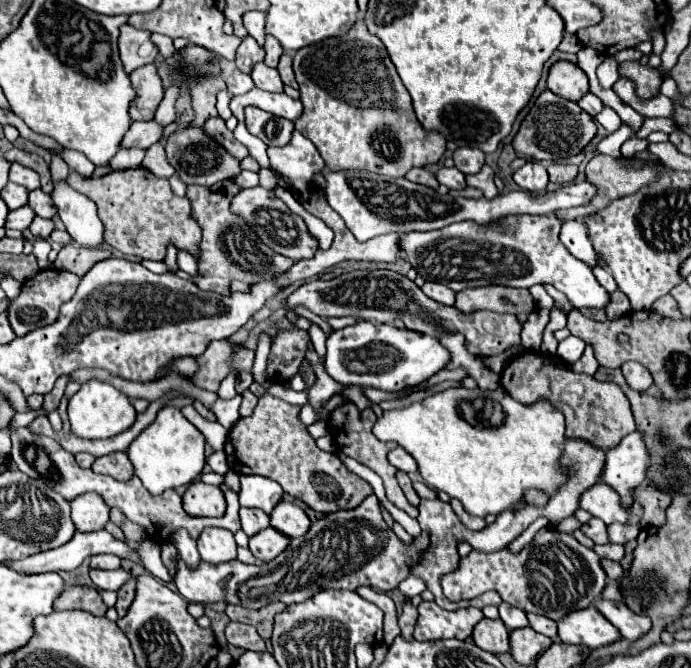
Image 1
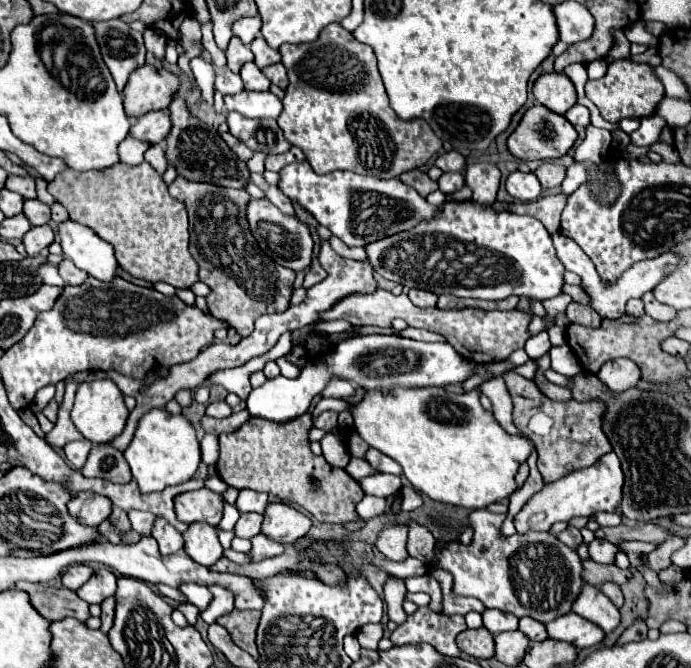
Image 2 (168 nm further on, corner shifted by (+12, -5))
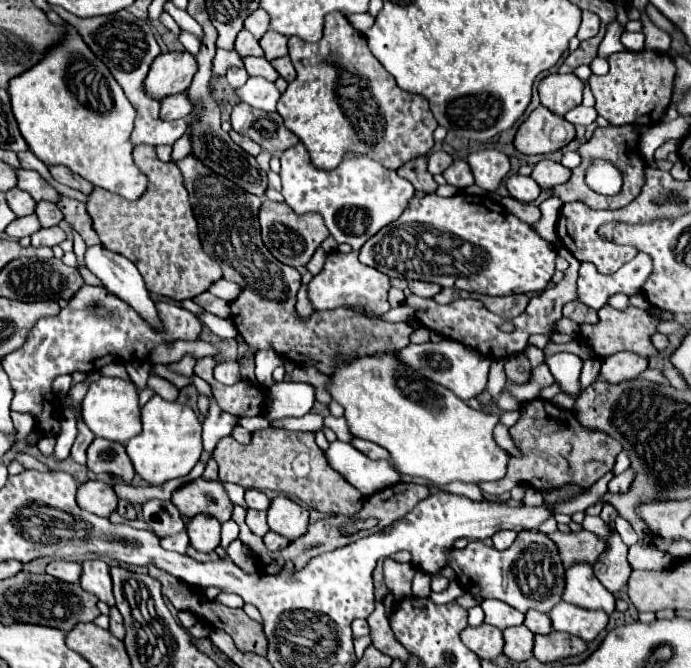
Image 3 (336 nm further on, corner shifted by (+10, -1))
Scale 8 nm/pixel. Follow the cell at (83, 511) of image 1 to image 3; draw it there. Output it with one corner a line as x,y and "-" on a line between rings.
86,481
78,489
78,505
100,517
108,517
118,507
118,495
110,483

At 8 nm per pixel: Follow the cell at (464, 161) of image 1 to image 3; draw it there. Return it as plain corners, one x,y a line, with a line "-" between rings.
436,151
428,157
428,169
432,171
432,175
442,173
446,167
450,167
450,163
452,163
452,157
446,151

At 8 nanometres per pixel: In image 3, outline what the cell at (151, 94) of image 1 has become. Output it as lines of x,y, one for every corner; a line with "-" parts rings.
170,51
158,55
150,67
150,73
144,81
148,95
154,99
164,99
174,93
188,91
192,77
196,73
196,59
188,51

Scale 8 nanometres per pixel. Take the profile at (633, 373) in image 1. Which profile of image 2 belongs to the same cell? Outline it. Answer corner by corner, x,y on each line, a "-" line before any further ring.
614,359
614,361
606,363
596,375
612,391
622,393
622,391
636,387
636,383
640,379
640,369
630,359

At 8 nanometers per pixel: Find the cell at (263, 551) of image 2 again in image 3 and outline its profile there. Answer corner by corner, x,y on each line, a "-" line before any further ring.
268,531
268,533
264,535
264,545
266,545
270,551
280,551
280,549
288,547
288,545
290,545
290,541
288,541
288,539
284,539
282,535
274,533
274,531

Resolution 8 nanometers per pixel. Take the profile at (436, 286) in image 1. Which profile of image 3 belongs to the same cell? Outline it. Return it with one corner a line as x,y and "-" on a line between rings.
408,281
408,287
410,287
410,291
412,291
414,295
418,295
418,297
434,297
434,295
440,291
438,285
434,285
434,283
424,283
424,281

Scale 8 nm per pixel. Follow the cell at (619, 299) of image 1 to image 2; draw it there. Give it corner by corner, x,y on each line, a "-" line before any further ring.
564,285
564,293
568,293
574,301
580,301
582,305
590,305
590,297
584,289
580,287
574,287
574,285

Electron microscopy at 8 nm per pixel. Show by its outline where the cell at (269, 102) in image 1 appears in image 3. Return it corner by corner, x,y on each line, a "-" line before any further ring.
250,77
240,89
236,89
236,95
262,111
276,111
276,103
280,99
280,91
272,81
260,79
260,77

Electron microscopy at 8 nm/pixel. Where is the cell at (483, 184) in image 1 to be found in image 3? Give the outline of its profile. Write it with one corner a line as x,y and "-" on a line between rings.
484,149
468,155
468,165
476,177
476,185
492,193
500,187
502,179
510,171
510,159
498,149

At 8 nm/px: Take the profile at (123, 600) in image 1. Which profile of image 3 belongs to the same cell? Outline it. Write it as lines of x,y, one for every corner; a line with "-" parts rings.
116,607
110,609
110,633
118,639
124,639
126,635
126,629
124,629
124,619
120,615
120,611

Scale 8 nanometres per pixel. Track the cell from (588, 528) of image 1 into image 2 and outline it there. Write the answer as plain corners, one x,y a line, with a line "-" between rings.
594,539
594,541
590,541
588,543
588,551
590,551
590,557
596,563
614,563
614,555
618,553
616,545
612,545
606,539

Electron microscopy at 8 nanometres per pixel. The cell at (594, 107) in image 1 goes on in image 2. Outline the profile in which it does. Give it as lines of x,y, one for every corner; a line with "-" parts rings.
576,103
576,105
566,113
566,119
568,119
572,125
582,125
582,127
586,127
586,125
590,123
590,111
588,111
588,107

